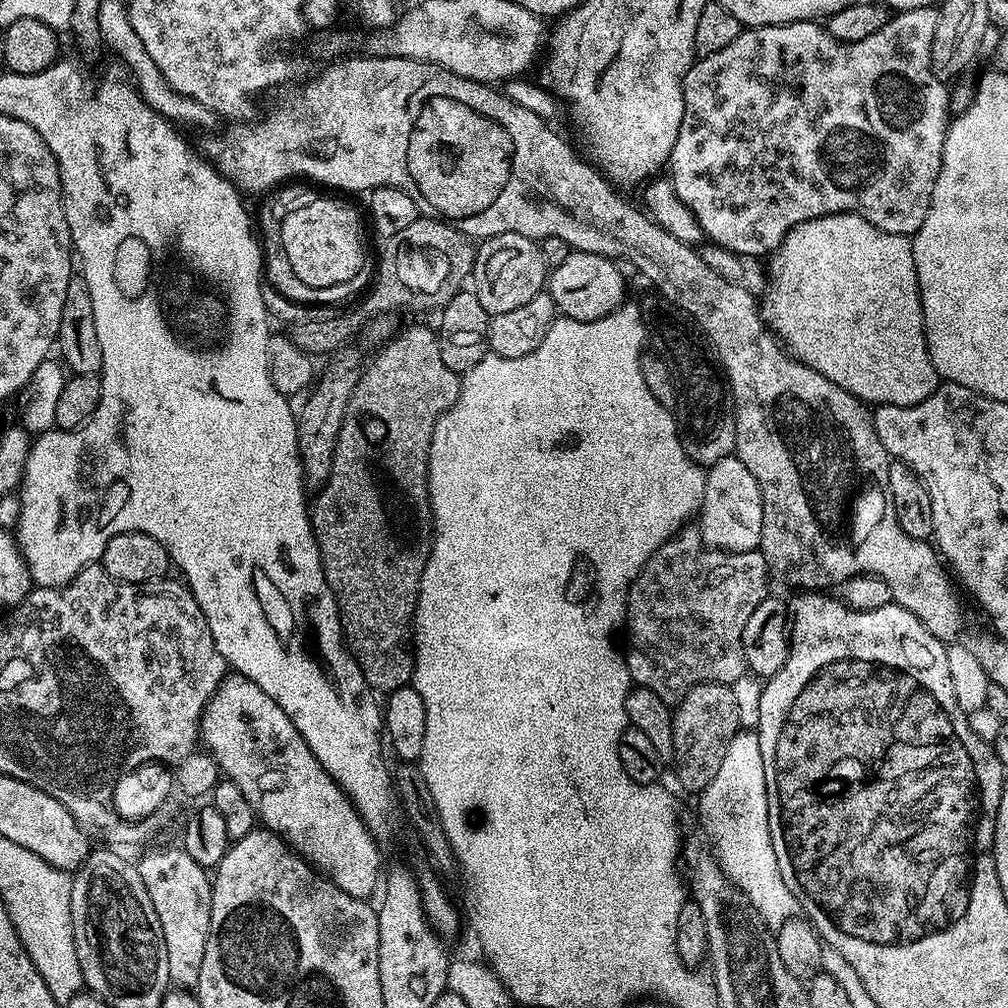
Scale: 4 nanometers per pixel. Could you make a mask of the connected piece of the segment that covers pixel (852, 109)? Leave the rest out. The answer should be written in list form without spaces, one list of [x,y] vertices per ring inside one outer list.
[[[936,8],[910,10],[893,15],[888,24],[877,33],[861,41],[844,43],[836,40],[827,27],[811,20],[799,20],[789,24],[771,24],[761,28],[745,27],[723,50],[699,57],[684,79],[684,113],[682,126],[678,130],[678,142],[670,161],[670,179],[676,196],[698,218],[700,229],[711,243],[736,252],[742,258],[764,256],[784,243],[786,234],[794,226],[818,216],[829,216],[835,212],[853,212],[866,218],[878,230],[915,237],[930,210],[934,182],[942,166],[944,139],[950,123],[949,85],[932,69],[932,47],[934,30],[938,30],[939,11]]]

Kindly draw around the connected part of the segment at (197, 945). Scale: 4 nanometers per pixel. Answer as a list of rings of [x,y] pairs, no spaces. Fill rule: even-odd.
[[[183,847],[176,848],[160,848],[157,852],[148,852],[141,860],[138,860],[140,869],[140,877],[146,886],[146,894],[150,894],[150,902],[154,906],[154,914],[158,914],[158,926],[162,926],[162,938],[166,942],[166,970],[168,971],[168,983],[176,990],[192,990],[195,989],[198,982],[198,973],[202,970],[202,954],[206,954],[206,938],[210,930],[210,906],[212,905],[212,881],[209,873],[202,866],[198,866],[198,862],[194,862],[194,858],[190,858],[190,854],[184,852]]]

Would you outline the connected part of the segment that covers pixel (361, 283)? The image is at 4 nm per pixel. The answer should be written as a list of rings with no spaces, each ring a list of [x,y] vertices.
[[[289,183],[287,186],[281,187],[279,190],[273,191],[271,194],[263,197],[265,200],[264,205],[260,208],[260,224],[258,220],[258,236],[262,241],[263,279],[266,281],[267,287],[278,290],[278,294],[282,294],[299,304],[337,306],[336,304],[342,303],[343,300],[350,299],[355,292],[361,291],[360,293],[363,293],[369,287],[369,277],[367,280],[367,275],[361,271],[358,274],[354,274],[354,278],[350,278],[341,284],[335,284],[332,288],[311,288],[310,286],[306,286],[306,282],[302,282],[302,278],[298,278],[298,274],[294,274],[294,266],[290,266],[290,258],[286,258],[286,246],[282,246],[280,222],[282,217],[297,203],[296,195],[299,194],[300,188],[296,184],[299,183]]]

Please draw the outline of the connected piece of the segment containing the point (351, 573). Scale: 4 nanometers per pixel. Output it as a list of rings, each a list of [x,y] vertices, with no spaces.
[[[416,324],[413,328],[404,328],[372,361],[367,361],[361,371],[358,386],[346,406],[346,418],[342,418],[342,430],[338,430],[338,442],[334,446],[334,458],[330,466],[328,481],[315,493],[310,504],[312,533],[316,535],[316,545],[320,547],[320,561],[324,567],[324,577],[334,594],[334,602],[340,611],[340,631],[344,633],[344,644],[348,653],[358,662],[364,675],[365,685],[369,689],[377,688],[381,694],[387,694],[399,688],[409,687],[412,678],[412,652],[410,651],[410,633],[412,614],[416,610],[416,599],[420,593],[420,575],[428,561],[432,549],[432,507],[428,497],[428,451],[438,417],[454,404],[460,393],[461,377],[446,362],[438,350],[438,338],[433,329]]]

